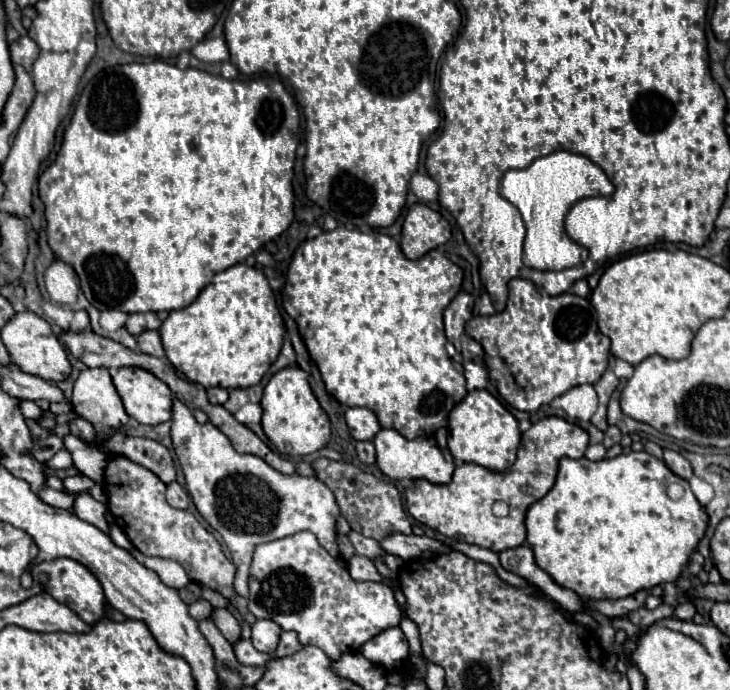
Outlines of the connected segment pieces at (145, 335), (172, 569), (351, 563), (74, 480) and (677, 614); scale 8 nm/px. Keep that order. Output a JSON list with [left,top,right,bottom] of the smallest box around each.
[[138,330,164,358],[132,550,192,588],[348,556,382,582],[62,474,96,492],[674,601,696,620]]

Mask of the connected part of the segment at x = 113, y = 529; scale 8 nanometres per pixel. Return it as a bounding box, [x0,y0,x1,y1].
[108,524,134,550]

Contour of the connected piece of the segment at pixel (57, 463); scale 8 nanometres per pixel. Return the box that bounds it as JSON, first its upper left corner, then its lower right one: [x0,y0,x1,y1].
[48,448,74,470]

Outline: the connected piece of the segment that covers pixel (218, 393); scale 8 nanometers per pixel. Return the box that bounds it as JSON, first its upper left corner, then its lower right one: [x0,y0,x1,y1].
[206,388,228,404]

